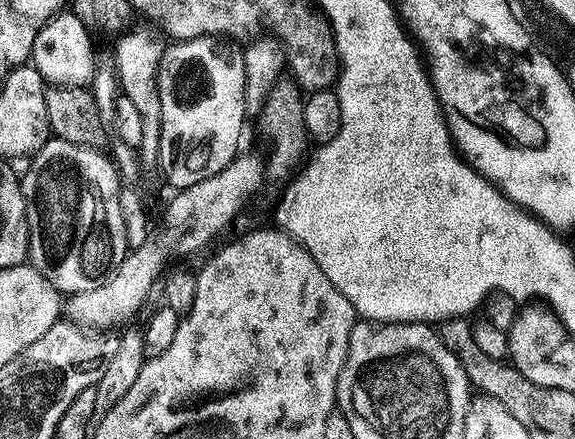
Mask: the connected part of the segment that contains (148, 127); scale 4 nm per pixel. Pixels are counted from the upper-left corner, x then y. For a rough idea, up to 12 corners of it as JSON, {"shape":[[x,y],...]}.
{"shape":[[131,28],[113,63],[122,95],[141,114],[144,161],[158,161],[159,63],[165,44]]}

